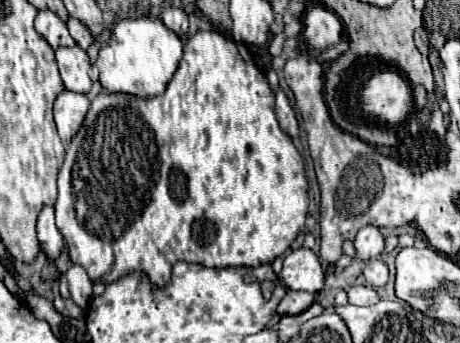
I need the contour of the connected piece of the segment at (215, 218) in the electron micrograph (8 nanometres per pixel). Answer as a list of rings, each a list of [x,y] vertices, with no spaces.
[[[197,31],[187,41],[177,73],[169,81],[167,91],[161,95],[161,99],[159,97],[139,99],[133,95],[107,93],[107,91],[99,93],[89,107],[89,113],[83,121],[83,129],[79,129],[79,133],[71,139],[71,145],[65,153],[65,163],[59,171],[57,187],[59,187],[59,197],[55,203],[55,223],[65,239],[69,259],[81,265],[93,281],[107,275],[111,281],[105,283],[113,283],[127,273],[141,271],[149,277],[151,285],[157,289],[163,289],[171,281],[171,269],[175,261],[191,261],[205,267],[257,267],[263,263],[273,263],[273,259],[283,255],[299,235],[309,205],[303,161],[291,137],[285,135],[277,125],[277,117],[273,113],[273,91],[267,83],[267,77],[257,69],[245,45],[227,41],[223,35],[215,31],[209,33]]]

